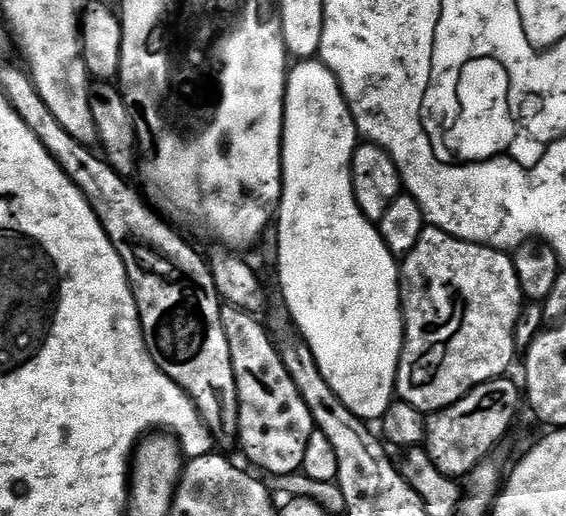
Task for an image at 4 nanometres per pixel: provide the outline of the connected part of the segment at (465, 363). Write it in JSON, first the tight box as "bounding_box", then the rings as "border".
{"bounding_box":[397,226,523,413],"border":[[[426,226],[415,249],[404,256],[401,276],[401,310],[405,316],[405,344],[397,366],[400,402],[415,405],[422,413],[436,413],[455,405],[468,391],[492,379],[500,379],[513,363],[517,346],[517,318],[523,306],[519,277],[512,258],[495,247],[484,247],[451,237],[437,227]]]}

